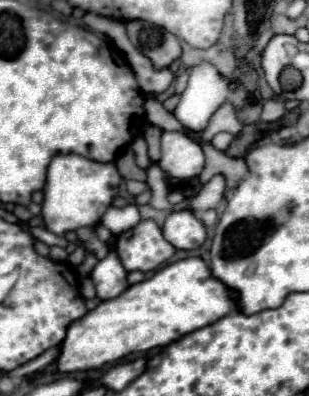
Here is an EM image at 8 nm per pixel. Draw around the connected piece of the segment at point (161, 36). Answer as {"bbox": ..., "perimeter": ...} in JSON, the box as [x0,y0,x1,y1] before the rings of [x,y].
{"bbox":[127,20,181,70],"perimeter":[[[131,20],[127,22],[127,36],[133,42],[133,46],[141,50],[159,70],[169,68],[181,56],[179,40],[171,32],[155,24]]]}

